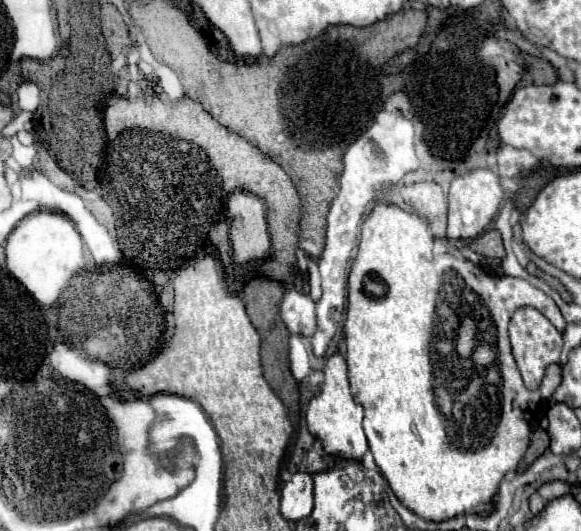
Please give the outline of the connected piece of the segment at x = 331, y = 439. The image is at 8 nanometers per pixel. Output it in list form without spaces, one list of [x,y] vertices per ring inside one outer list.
[[[336,351],[326,367],[324,367],[324,385],[320,389],[320,395],[314,397],[308,405],[306,421],[308,429],[314,437],[318,437],[324,445],[324,453],[338,455],[342,459],[362,459],[368,451],[368,439],[362,429],[364,419],[364,407],[354,401],[350,381],[348,381],[348,365],[340,351]]]

